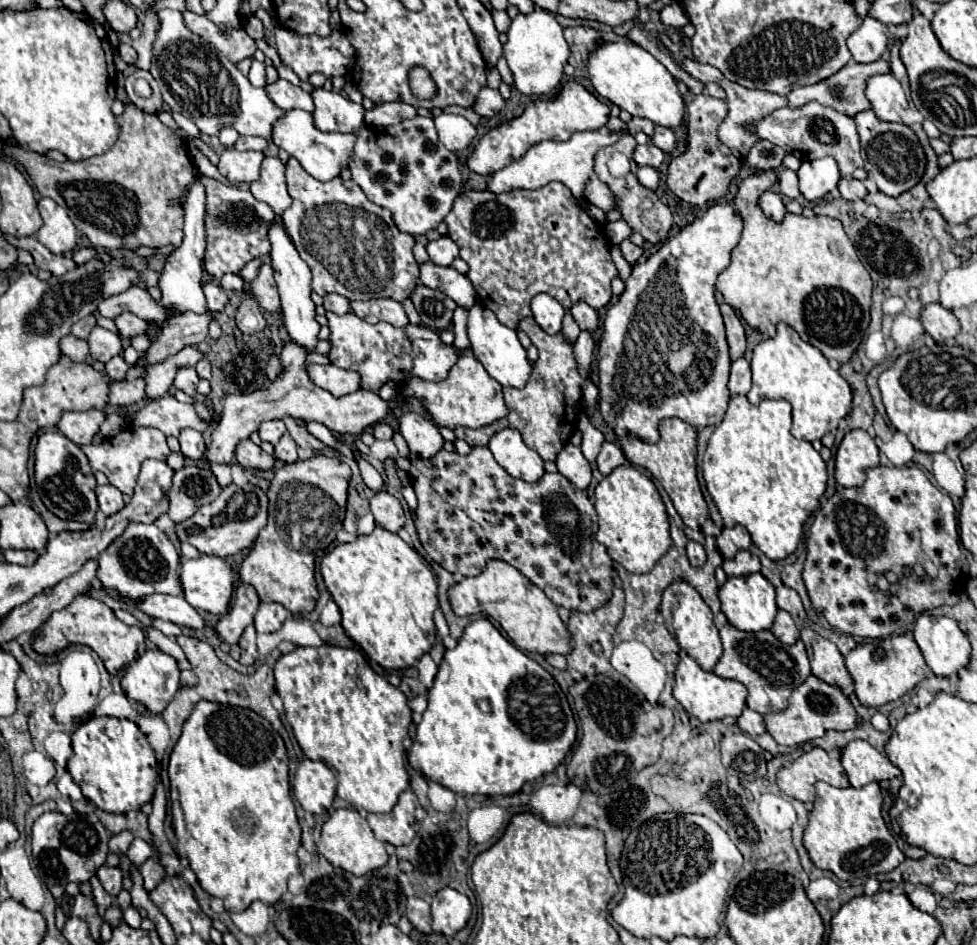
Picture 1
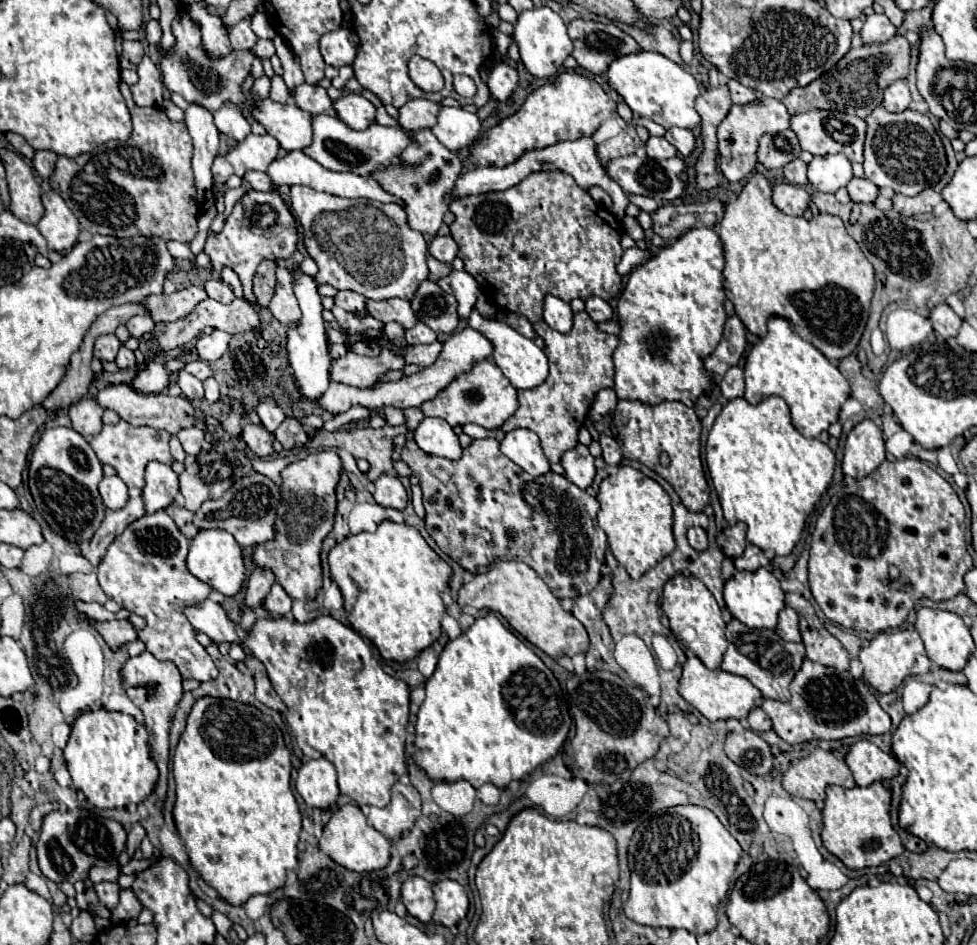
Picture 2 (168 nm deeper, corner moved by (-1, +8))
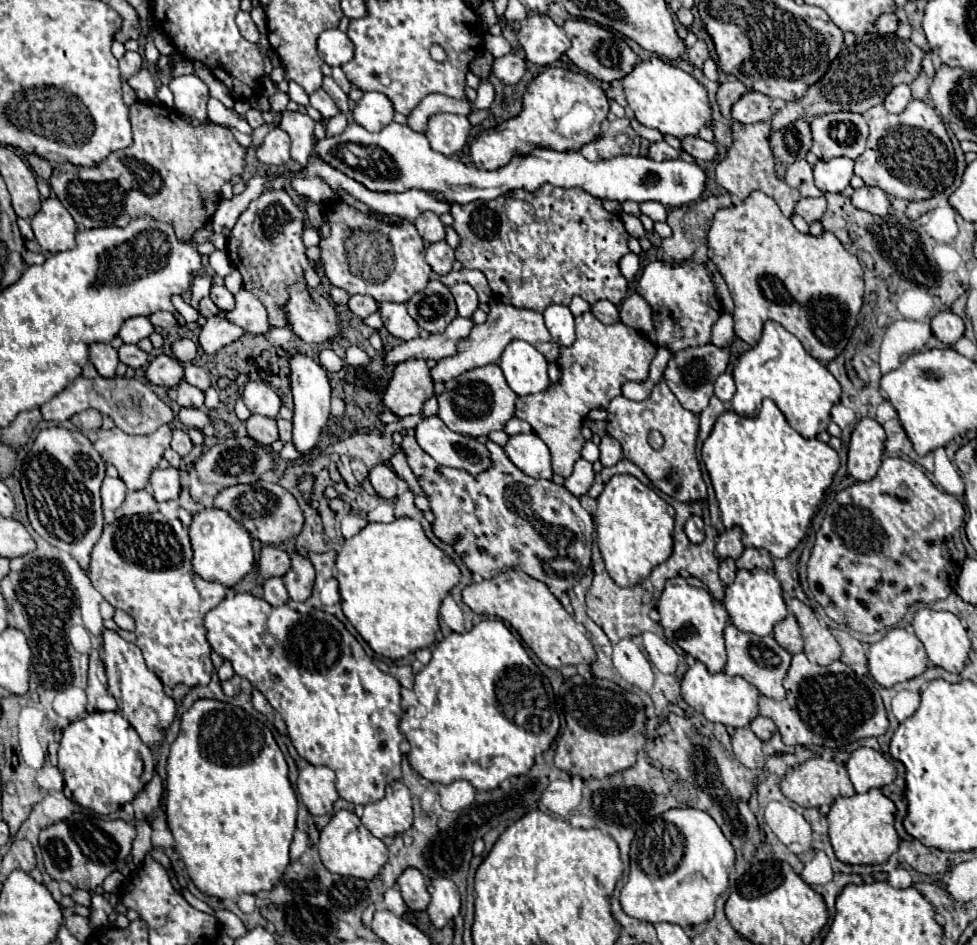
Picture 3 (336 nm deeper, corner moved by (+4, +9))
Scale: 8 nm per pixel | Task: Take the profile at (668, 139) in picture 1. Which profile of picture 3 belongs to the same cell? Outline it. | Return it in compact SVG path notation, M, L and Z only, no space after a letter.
M698 136L684 138L682 148L684 148L684 152L692 154L696 160L702 160L702 162L712 162L718 156L718 148L712 142L706 142Z

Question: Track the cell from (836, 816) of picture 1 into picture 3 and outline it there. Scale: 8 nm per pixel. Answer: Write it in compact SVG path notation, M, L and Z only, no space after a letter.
M872 788L866 794L836 800L828 812L828 836L838 860L846 864L884 864L900 844L900 838L894 830L894 814L894 802L878 788Z

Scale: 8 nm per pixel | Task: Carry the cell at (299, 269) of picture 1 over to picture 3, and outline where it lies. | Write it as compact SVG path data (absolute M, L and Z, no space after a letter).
M294 354L290 358L290 370L292 370L290 380L292 380L292 394L294 394L294 418L292 418L294 438L292 438L292 444L302 456L308 456L316 448L320 434L330 418L330 396L332 396L330 382L326 378L324 368L304 354Z

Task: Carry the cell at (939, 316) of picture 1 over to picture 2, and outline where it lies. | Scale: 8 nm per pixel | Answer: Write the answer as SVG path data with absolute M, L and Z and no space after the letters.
M939 303L931 309L929 313L929 321L933 325L933 329L943 337L943 339L953 339L959 329L961 329L961 317L947 305L947 303Z

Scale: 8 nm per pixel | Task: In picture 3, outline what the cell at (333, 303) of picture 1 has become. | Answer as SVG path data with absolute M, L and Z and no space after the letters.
M362 294L352 296L348 306L350 306L350 312L354 312L360 318L366 318L366 316L370 316L370 314L380 310L380 304L372 296L362 296Z

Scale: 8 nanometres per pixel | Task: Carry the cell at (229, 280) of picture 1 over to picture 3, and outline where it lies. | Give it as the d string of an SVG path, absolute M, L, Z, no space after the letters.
M234 268L232 270L232 274L230 276L226 276L224 278L224 286L232 292L232 294L236 294L240 288L242 288L242 276L240 276L240 272Z

